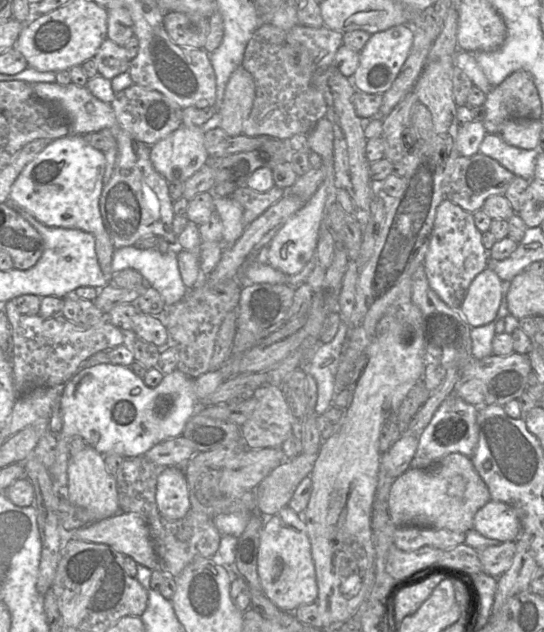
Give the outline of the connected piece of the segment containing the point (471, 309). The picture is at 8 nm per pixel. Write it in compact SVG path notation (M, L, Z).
M485 268L472 281L459 311L471 327L489 324L496 317L502 298L502 280Z

